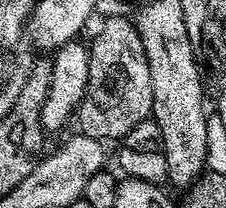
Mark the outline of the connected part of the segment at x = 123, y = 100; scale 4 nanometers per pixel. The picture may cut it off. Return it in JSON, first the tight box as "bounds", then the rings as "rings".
{"bounds":[76,16,154,142],"rings":[[[112,16],[101,21],[102,29],[94,36],[94,41],[89,41],[88,47],[90,49],[90,65],[88,66],[88,86],[84,98],[78,103],[78,111],[76,113],[76,125],[78,124],[77,131],[81,135],[92,138],[93,140],[100,140],[103,142],[121,141],[122,137],[128,134],[128,130],[132,130],[132,126],[136,126],[136,122],[144,122],[151,119],[154,110],[154,91],[152,90],[152,74],[148,70],[148,58],[144,50],[144,42],[140,42],[140,34],[138,33],[137,23],[133,19],[125,16]]]}

